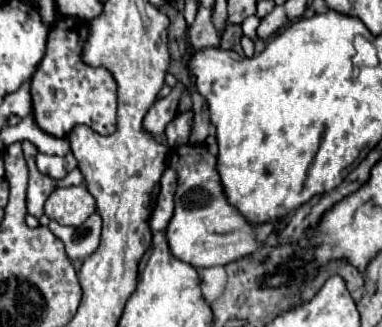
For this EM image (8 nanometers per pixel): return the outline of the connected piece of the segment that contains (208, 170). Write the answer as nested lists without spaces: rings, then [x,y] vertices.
[[[186,144],[174,148],[170,154],[170,168],[174,168],[178,174],[178,190],[174,194],[176,210],[168,224],[168,244],[176,258],[196,268],[228,264],[254,254],[266,244],[270,234],[284,230],[286,218],[250,224],[240,210],[228,202],[216,170],[216,156],[212,156],[204,144]]]

